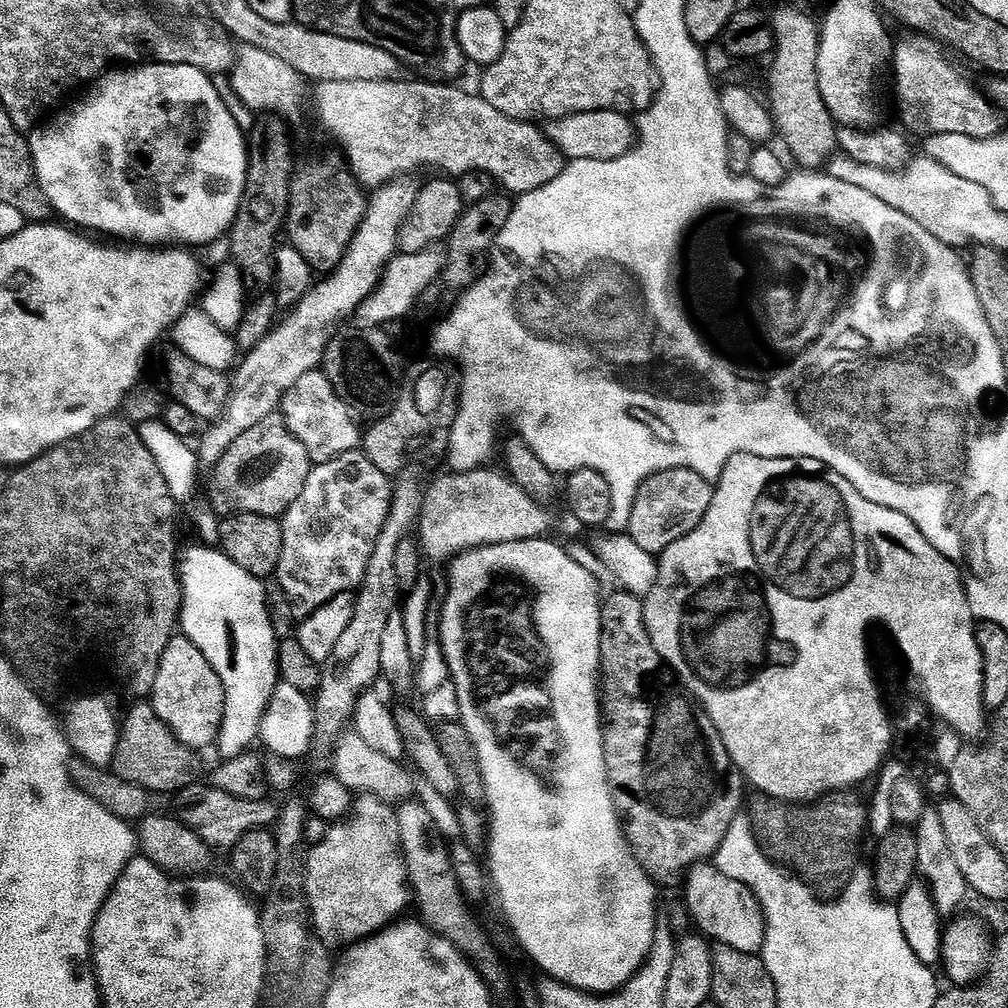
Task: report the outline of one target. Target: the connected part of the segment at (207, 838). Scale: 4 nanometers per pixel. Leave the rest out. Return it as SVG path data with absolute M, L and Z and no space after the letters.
M214 786L200 787L193 787L179 797L179 800L181 800L178 819L181 824L186 825L190 830L194 830L194 834L198 834L201 845L205 849L217 848L224 854L231 853L232 848L248 832L268 830L275 825L278 808L277 805L271 804L271 799L239 800Z

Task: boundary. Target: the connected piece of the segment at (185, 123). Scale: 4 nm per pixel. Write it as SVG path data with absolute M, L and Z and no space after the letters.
M145 62L139 66L109 70L95 81L94 87L97 88L97 92L90 93L81 104L72 104L65 112L57 111L49 124L41 123L33 128L27 137L28 148L32 152L32 165L36 168L36 180L46 198L52 203L53 209L59 215L61 212L69 220L65 221L77 229L93 228L96 232L105 232L106 235L117 236L120 240L137 240L136 244L140 246L212 244L223 232L225 235L231 229L238 214L238 206L242 202L242 190L246 186L248 169L248 145L246 132L239 128L238 122L223 104L213 84L213 77L194 66Z

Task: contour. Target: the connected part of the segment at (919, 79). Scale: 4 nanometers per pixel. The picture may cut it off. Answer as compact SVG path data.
M900 43L894 50L894 68L896 64L896 100L900 103L900 120L912 132L917 132L920 138L932 135L960 134L967 138L985 140L997 135L996 116L993 105L982 97L971 92L954 73L948 69L948 64L936 52L923 48L920 44Z

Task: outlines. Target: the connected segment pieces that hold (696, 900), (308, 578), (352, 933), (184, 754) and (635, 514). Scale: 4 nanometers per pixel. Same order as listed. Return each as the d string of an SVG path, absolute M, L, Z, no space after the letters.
M708 864L696 865L687 873L684 887L686 886L686 909L697 928L705 937L711 938L716 944L725 944L734 950L742 950L753 954L759 953L766 944L766 921L764 912L756 896L742 882L734 882L730 878L719 875Z
M360 454L339 456L336 460L313 467L302 494L298 494L296 501L289 506L288 511L282 517L284 530L282 534L282 558L280 559L280 565L276 567L275 575L275 579L277 581L280 580L281 590L292 599L292 604L298 611L304 612L303 614L317 612L324 604L329 604L332 600L343 597L348 594L348 591L351 593L353 590L359 589L360 583L364 580L364 575L366 574L366 566L370 566L370 554L374 554L374 546L378 546L378 538L382 534L382 526L386 526L386 518L392 509L394 493L392 493L392 488L388 484L391 484L389 477L384 476L367 458Z
M364 798L355 805L354 815L337 826L329 827L326 838L306 856L304 890L308 901L310 924L325 945L351 946L369 936L377 935L399 921L404 907L410 904L408 871L400 845L400 831L391 807L379 800Z
M138 702L134 708L128 712L128 717L123 717L119 725L120 740L116 743L116 756L112 759L111 771L115 772L118 778L130 782L134 786L142 786L148 793L157 794L156 792L176 792L183 793L191 789L197 783L196 775L200 772L200 760L195 751L181 744L175 734L169 730L158 718L158 714L152 709L151 703Z
M665 468L655 472L636 489L634 506L626 525L626 535L646 552L653 554L665 552L671 544L690 535L700 525L706 510L710 510L713 487L713 481L702 478L697 472L689 468Z

